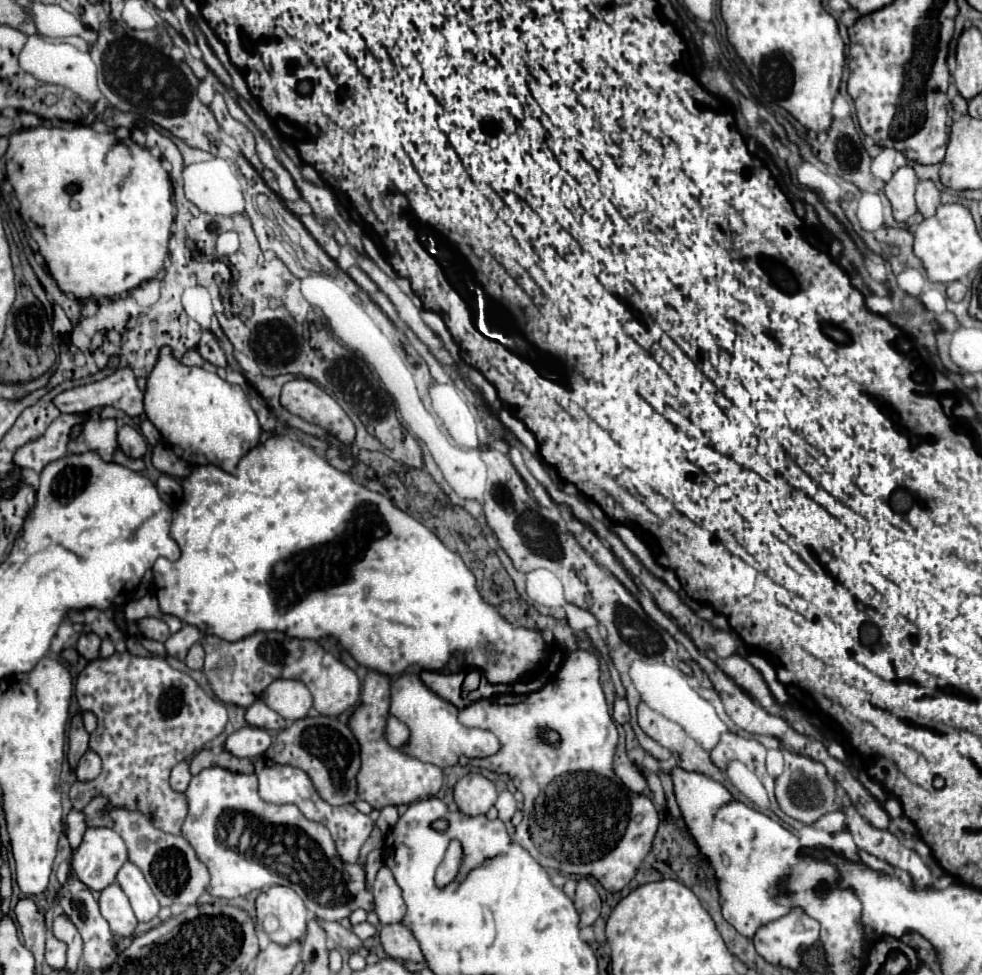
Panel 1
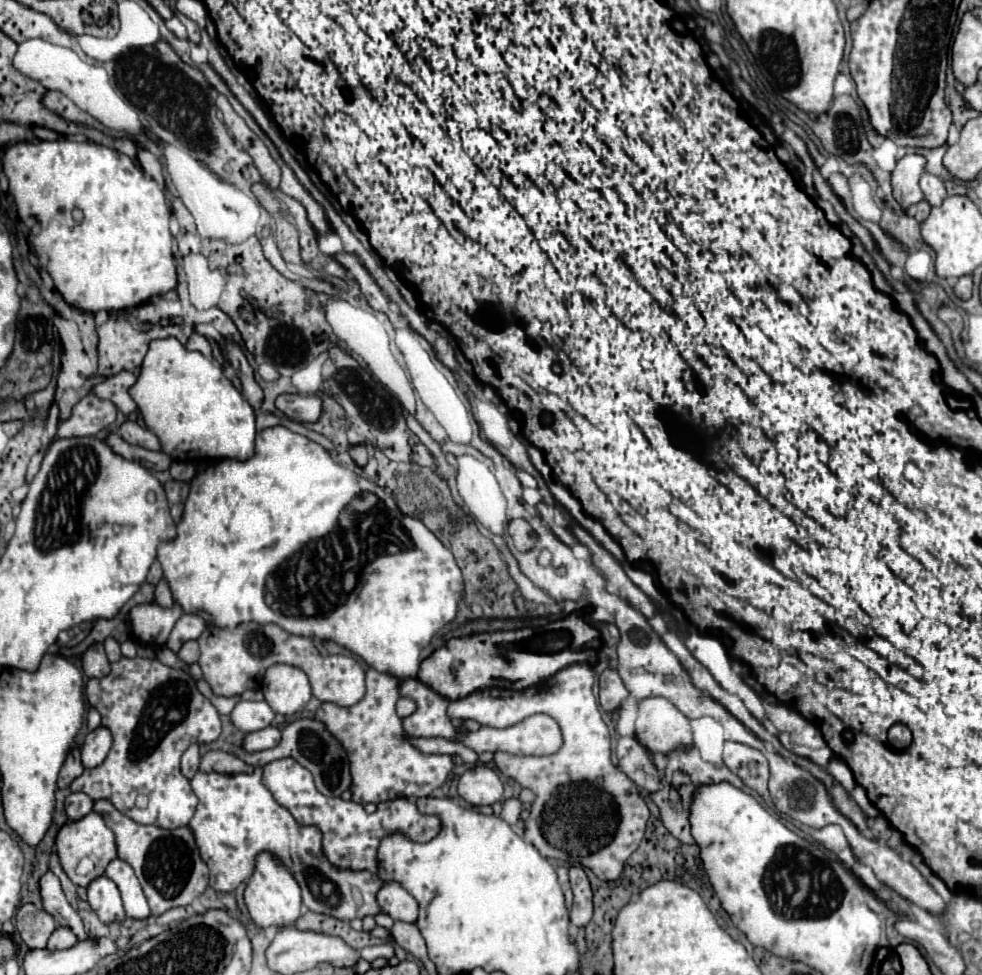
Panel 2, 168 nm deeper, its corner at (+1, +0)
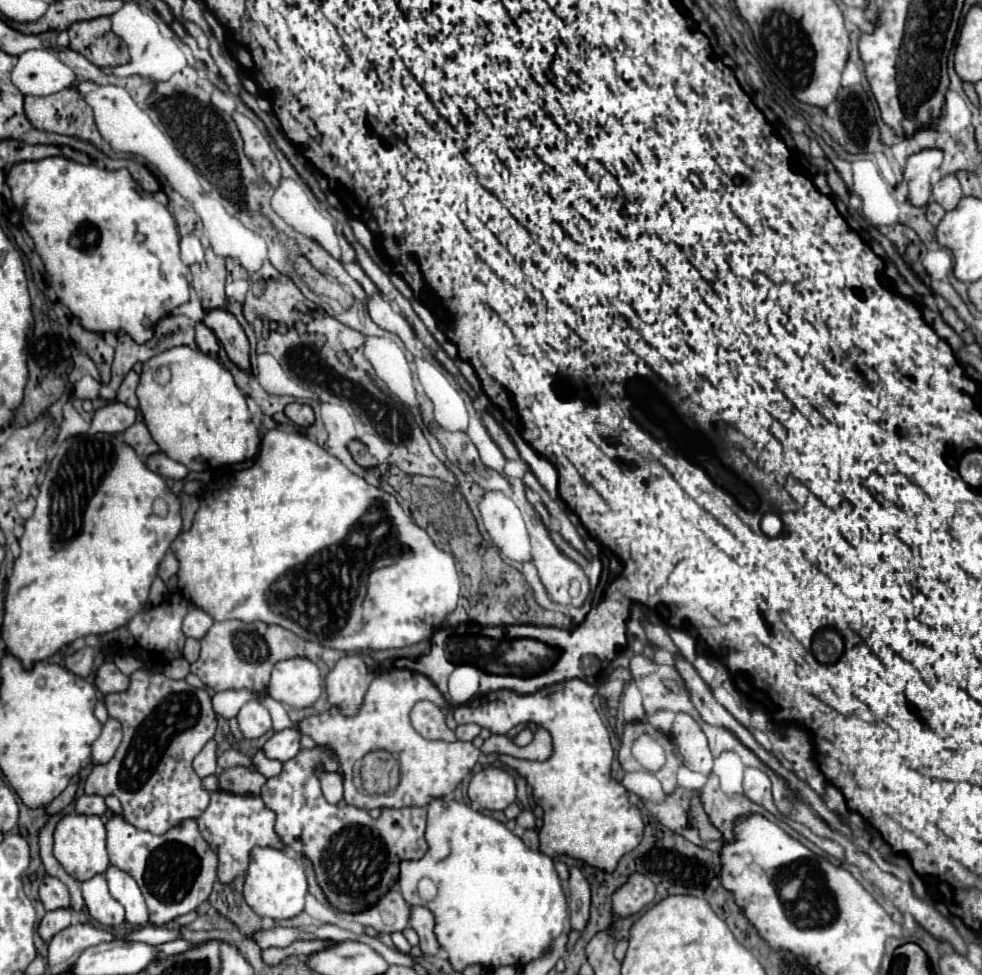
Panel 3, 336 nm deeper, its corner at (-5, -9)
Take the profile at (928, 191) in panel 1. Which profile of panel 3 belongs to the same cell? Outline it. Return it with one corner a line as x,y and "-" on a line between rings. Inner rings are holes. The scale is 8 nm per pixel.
948,174
944,178
940,178
934,188
932,188
932,194
934,194
934,200
944,208
944,210
954,210
956,204
960,202
962,198
962,188
960,188
960,182
954,174

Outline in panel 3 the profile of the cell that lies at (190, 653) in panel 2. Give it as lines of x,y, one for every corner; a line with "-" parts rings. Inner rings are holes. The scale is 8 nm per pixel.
186,638
184,658
186,658
186,660
192,664
192,662
196,662
198,654
200,654
200,640
196,640
196,638

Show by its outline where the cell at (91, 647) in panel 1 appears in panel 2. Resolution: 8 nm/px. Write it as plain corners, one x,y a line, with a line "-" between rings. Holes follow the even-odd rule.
94,643
86,649
86,653
82,655
82,669
88,677
104,677
106,673
110,673
110,663
102,643

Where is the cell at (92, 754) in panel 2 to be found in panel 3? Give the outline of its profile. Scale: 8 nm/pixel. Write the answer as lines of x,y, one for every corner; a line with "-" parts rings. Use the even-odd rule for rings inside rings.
108,718
108,722
102,728
102,734
92,744
94,764
108,762
108,758
112,758
112,754
120,746
120,742
122,742
122,726
120,726
120,722
116,718

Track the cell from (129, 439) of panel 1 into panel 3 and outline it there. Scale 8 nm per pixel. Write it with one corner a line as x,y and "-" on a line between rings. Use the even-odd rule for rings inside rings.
144,422
132,424
124,432
124,442
128,442
136,450
136,454
140,454
140,458
148,458
150,454
156,454
160,450
152,440
152,436
148,434
148,428
144,426

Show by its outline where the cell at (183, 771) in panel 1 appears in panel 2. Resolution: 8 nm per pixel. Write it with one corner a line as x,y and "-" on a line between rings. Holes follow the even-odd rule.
190,745
184,751
182,759
180,759
180,771
182,771
182,775
186,779
192,779
196,775
196,771
198,771
198,763
200,763
200,747
198,745

